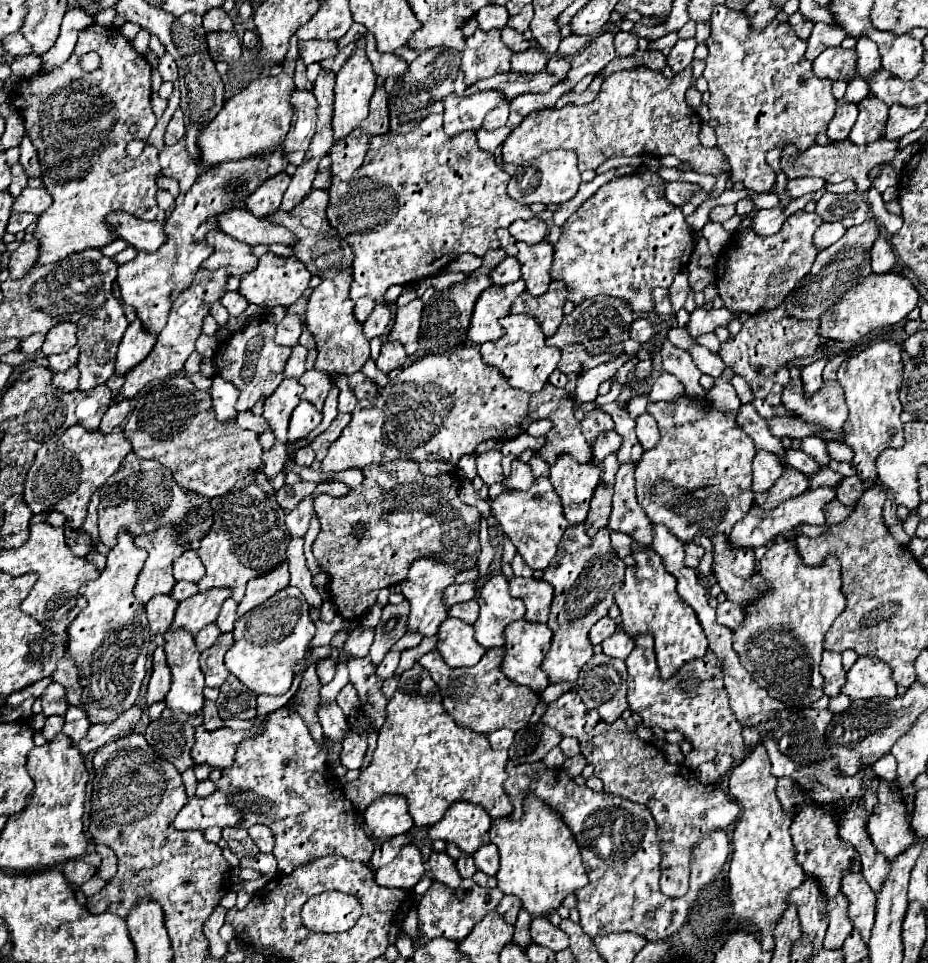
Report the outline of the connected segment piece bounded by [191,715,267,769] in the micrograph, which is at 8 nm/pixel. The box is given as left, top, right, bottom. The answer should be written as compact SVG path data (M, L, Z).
M257 715L253 727L245 731L231 731L227 727L207 731L205 727L197 727L191 757L195 759L195 763L207 763L211 767L227 769L235 761L237 743L241 743L247 737L263 733L263 721L267 721L267 715Z

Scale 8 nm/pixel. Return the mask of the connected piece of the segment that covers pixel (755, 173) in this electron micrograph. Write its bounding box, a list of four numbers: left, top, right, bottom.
[707,5,837,193]

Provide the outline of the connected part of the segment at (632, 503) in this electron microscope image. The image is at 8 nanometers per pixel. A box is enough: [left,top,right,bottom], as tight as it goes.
[609,463,653,547]

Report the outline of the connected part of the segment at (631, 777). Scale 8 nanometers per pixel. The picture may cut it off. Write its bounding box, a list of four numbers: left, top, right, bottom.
[541,691,739,897]

